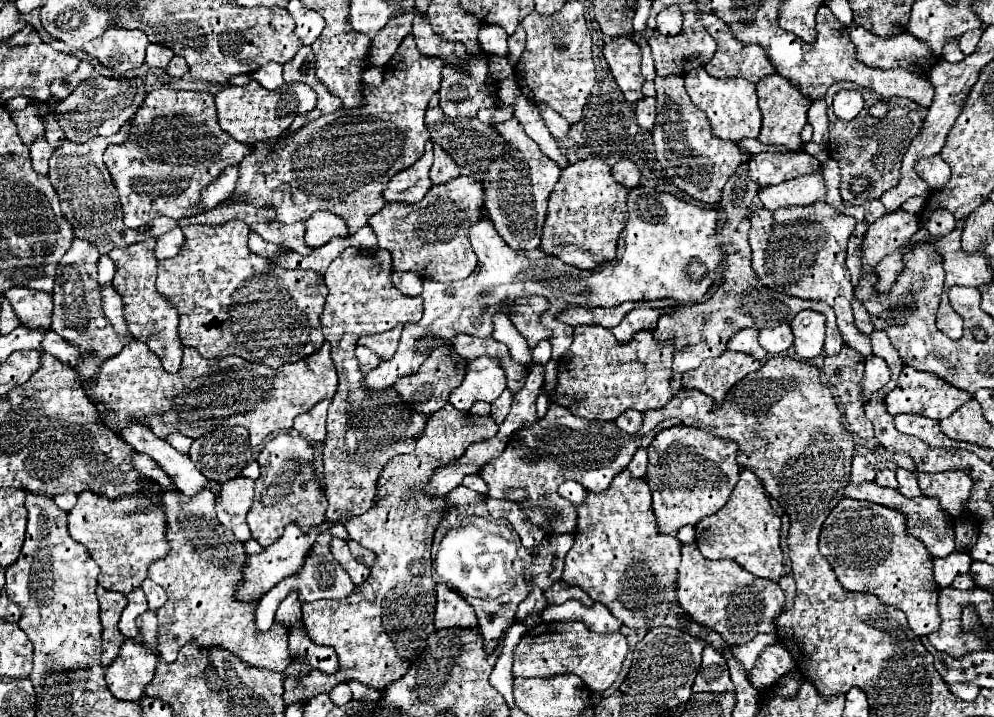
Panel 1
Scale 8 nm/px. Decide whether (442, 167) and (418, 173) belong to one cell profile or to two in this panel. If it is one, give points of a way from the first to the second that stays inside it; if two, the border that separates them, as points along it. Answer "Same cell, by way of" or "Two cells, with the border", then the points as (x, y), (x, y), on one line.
Two cells, with the border (433, 144), (433, 163), (429, 172), (429, 176), (432, 180), (433, 185)

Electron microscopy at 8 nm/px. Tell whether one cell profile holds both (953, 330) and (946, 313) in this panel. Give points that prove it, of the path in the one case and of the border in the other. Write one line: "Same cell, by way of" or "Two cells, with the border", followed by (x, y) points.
Same cell, by way of (952, 322)

